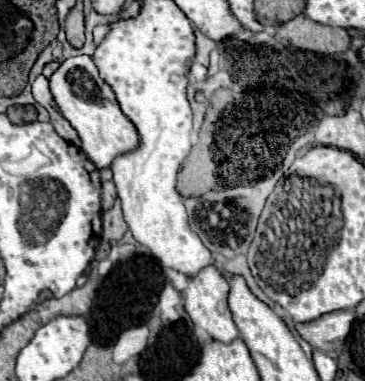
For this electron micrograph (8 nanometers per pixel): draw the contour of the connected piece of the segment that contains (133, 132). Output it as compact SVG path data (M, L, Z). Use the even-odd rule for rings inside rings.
M74 56L60 64L50 78L50 92L62 116L72 124L82 140L82 150L96 168L106 168L114 158L128 154L140 146L136 126L124 116L114 90L100 78L98 68L90 56Z

